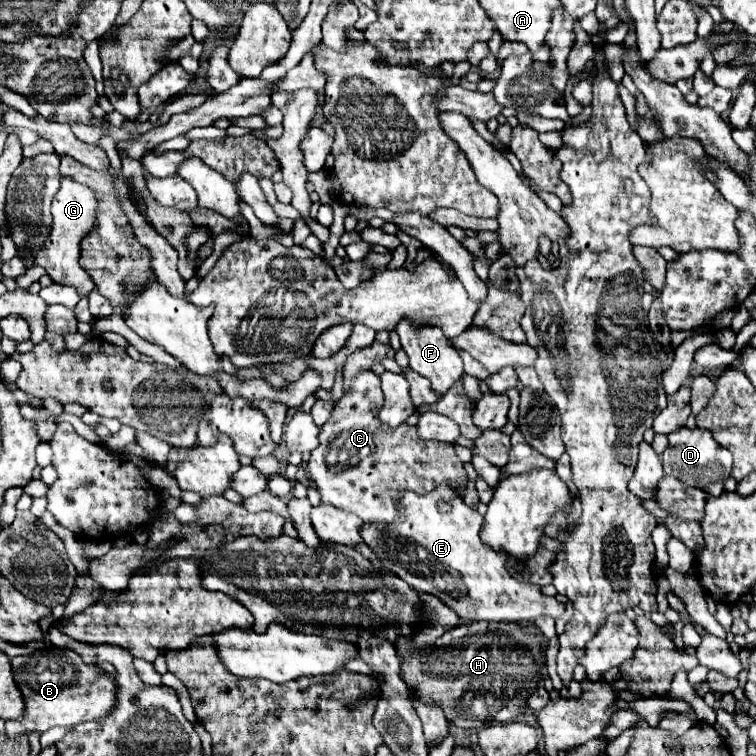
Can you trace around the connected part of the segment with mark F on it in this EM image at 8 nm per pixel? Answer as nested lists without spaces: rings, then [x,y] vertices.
[[[403,319],[403,323],[399,323],[397,327],[397,335],[401,337],[403,351],[409,357],[409,367],[419,375],[427,377],[431,381],[431,389],[437,395],[445,395],[453,387],[453,383],[461,379],[463,361],[439,327],[415,327],[413,323],[407,323],[407,319]]]

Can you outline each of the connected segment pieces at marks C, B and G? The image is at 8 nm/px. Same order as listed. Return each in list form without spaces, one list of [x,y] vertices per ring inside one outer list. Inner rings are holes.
[[[371,369],[361,371],[351,391],[335,403],[331,419],[321,427],[319,447],[313,451],[307,469],[323,503],[351,511],[363,521],[389,523],[395,519],[395,499],[401,501],[399,491],[403,491],[403,487],[423,495],[449,481],[451,487],[465,487],[467,477],[453,443],[423,443],[417,435],[417,427],[407,423],[391,431],[391,427],[379,419],[381,405],[383,393],[379,377]]]
[[[55,647],[35,651],[11,659],[15,683],[25,701],[25,713],[17,721],[7,723],[7,735],[17,737],[33,731],[47,731],[57,725],[77,725],[83,721],[95,721],[107,715],[115,707],[115,683],[113,677],[103,673],[97,665],[87,665],[75,651],[59,653]]]
[[[61,179],[61,189],[55,195],[53,205],[51,205],[51,213],[53,213],[51,231],[49,231],[43,247],[39,249],[39,253],[35,257],[35,263],[39,267],[43,267],[47,271],[47,275],[57,285],[75,287],[81,299],[87,297],[95,287],[93,279],[89,279],[89,275],[79,265],[79,243],[81,243],[83,235],[87,235],[87,231],[91,231],[91,227],[95,227],[95,211],[97,211],[95,195],[91,189],[87,189],[85,185],[75,183],[71,179]],[[45,259],[47,259],[47,265],[45,265]]]

